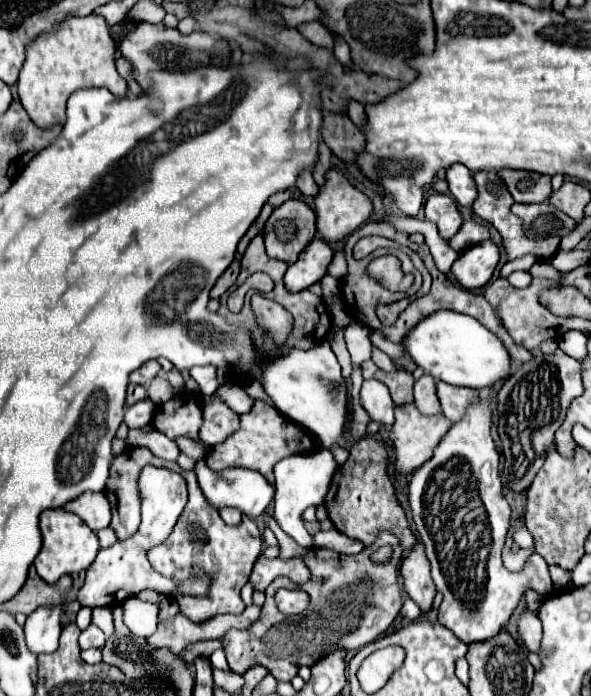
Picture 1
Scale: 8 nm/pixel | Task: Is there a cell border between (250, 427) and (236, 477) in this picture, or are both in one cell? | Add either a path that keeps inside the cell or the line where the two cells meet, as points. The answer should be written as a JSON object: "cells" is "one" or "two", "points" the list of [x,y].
{"cells":"two","points":[[204,458],[207,466],[216,472],[234,467],[258,470],[267,479],[269,484],[274,485]]}

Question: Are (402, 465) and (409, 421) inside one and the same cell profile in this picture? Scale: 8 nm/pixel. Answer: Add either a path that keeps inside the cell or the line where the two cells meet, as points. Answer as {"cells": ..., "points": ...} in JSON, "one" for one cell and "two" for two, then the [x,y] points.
{"cells":"one","points":[[410,453]]}

